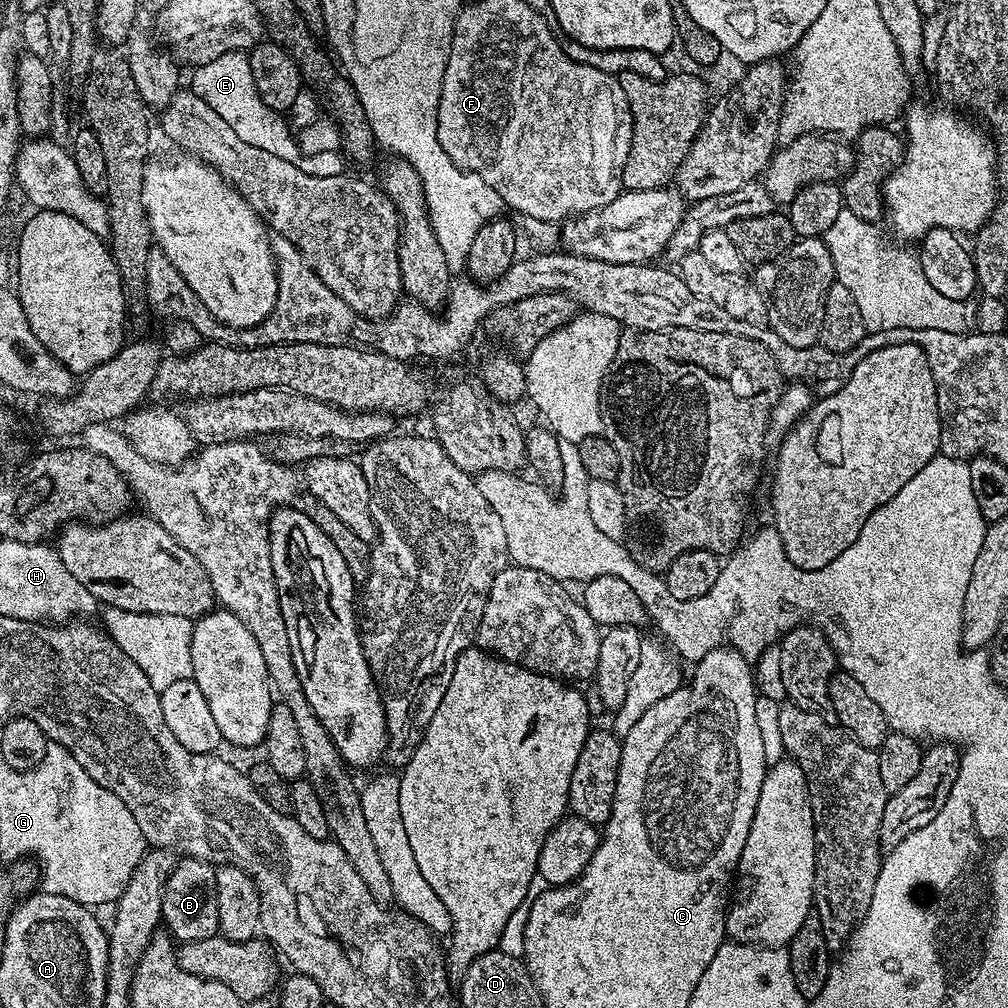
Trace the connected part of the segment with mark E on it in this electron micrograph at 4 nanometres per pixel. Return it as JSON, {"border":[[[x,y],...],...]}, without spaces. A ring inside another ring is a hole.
{"border":[[[247,51],[222,54],[222,58],[201,64],[193,72],[196,73],[192,76],[191,91],[196,92],[206,106],[211,106],[219,114],[238,133],[238,138],[250,142],[250,146],[258,146],[269,154],[275,154],[277,158],[286,158],[286,162],[291,164],[301,163],[300,145],[287,119],[281,113],[270,110],[270,106],[262,102],[258,86],[254,86]]]}

